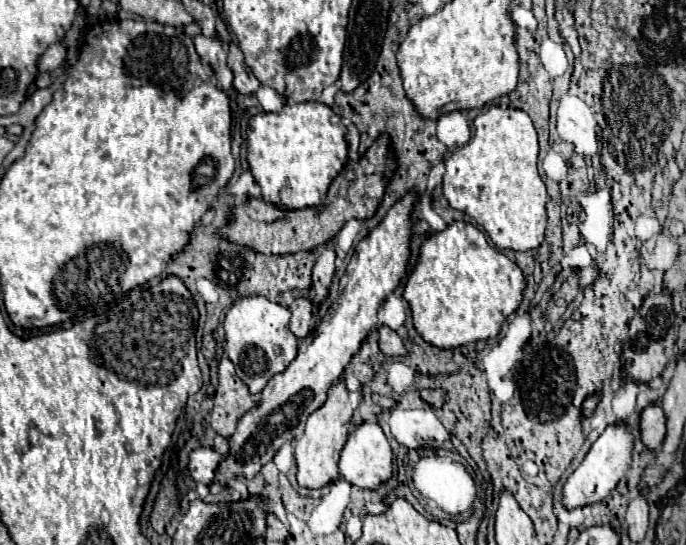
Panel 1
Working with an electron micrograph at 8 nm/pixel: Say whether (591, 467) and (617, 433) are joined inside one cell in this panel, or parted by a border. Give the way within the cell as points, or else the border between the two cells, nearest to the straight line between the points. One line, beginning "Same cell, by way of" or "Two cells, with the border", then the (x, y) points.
Same cell, by way of (607, 450)

